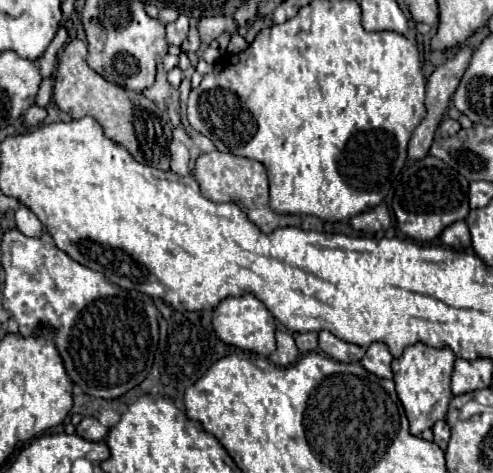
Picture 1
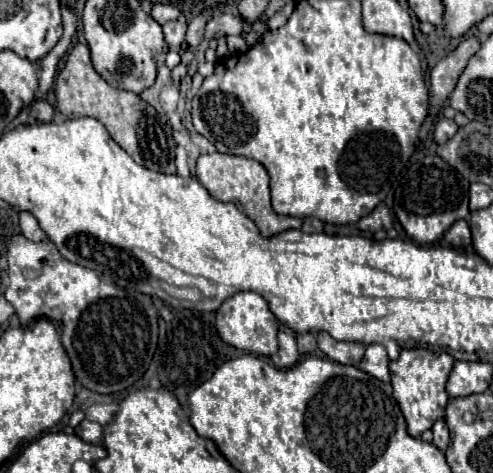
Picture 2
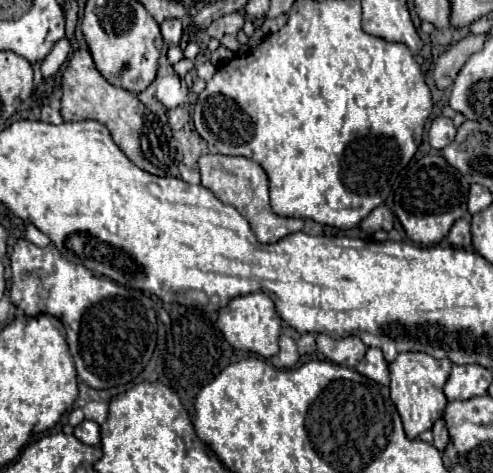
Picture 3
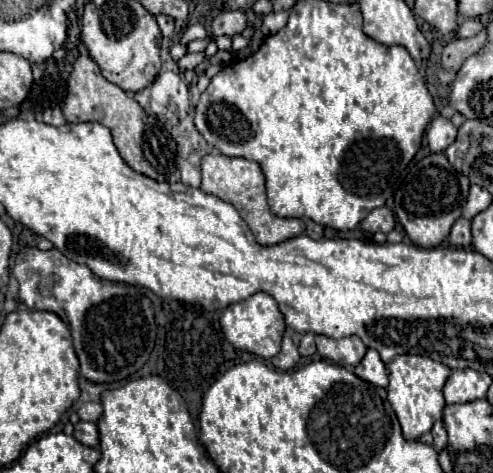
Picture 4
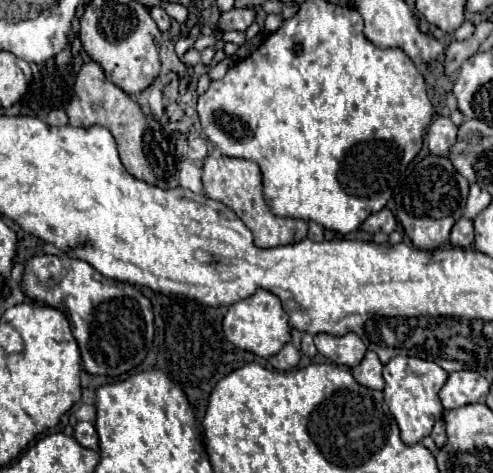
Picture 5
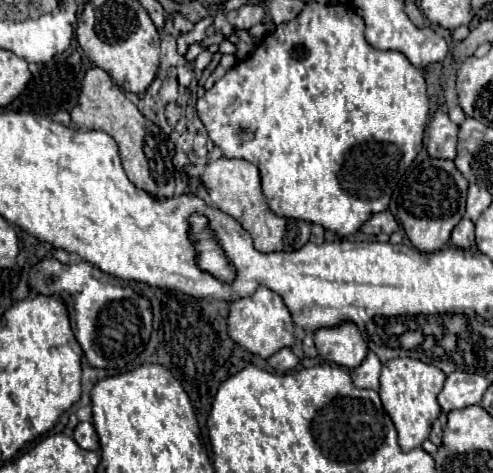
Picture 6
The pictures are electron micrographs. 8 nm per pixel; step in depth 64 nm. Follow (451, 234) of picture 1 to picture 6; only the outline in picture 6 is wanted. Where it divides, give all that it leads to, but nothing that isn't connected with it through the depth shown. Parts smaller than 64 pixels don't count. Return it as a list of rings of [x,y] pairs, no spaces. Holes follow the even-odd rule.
[[[462,218],[460,224],[452,230],[452,240],[454,246],[458,248],[472,248],[474,246],[474,224],[468,218]]]

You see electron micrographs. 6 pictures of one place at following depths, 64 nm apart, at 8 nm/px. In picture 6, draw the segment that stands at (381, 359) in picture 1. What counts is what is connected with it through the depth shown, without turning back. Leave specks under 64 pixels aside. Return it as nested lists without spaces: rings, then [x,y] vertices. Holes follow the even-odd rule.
[[[370,352],[358,368],[350,370],[352,382],[354,382],[358,388],[378,390],[378,388],[380,388],[380,380],[378,380],[378,378],[380,378],[380,368],[382,368],[382,364],[380,364],[378,356],[376,356],[374,352]]]

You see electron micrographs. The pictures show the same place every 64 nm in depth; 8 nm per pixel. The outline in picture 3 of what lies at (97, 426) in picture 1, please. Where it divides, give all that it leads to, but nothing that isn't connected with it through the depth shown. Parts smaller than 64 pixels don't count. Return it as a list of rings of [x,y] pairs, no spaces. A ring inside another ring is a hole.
[[[84,420],[82,424],[78,424],[74,428],[74,436],[78,440],[82,440],[84,444],[90,444],[90,446],[98,446],[100,444],[100,426],[92,420]]]

